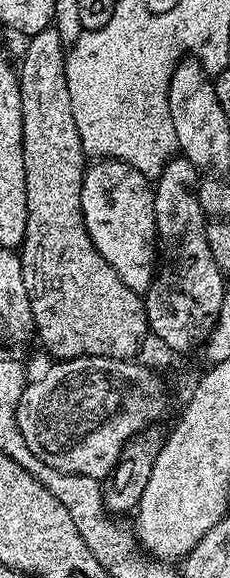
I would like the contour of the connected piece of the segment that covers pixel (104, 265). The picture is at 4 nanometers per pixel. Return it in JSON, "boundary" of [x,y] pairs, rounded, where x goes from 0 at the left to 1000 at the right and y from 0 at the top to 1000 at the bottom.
{"boundary":[[[209,47],[161,54],[161,61],[113,66],[109,76],[117,80],[100,85],[100,100],[87,102],[83,112],[74,111],[74,125],[83,128],[83,163],[91,164],[91,206],[100,208],[100,280],[109,282],[109,330],[117,332],[117,384],[109,386],[104,413],[91,422],[91,443],[100,448],[100,474],[109,476],[109,503],[126,503],[126,531],[135,533],[135,543],[143,545],[143,559],[152,561],[148,574],[170,576],[170,590],[226,611],[226,619],[287,621],[300,618],[483,618],[496,625],[552,625],[604,602],[622,597],[622,588],[648,583],[648,564],[639,559],[639,531],[626,516],[600,507],[583,507],[561,497],[543,497],[543,490],[526,490],[526,483],[491,462],[461,452],[461,448],[435,441],[417,431],[396,426],[396,415],[378,405],[378,394],[361,384],[361,367],[352,365],[352,324],[361,322],[361,301],[370,298],[370,253],[352,247],[352,234],[335,227],[335,213],[317,206],[309,197],[309,173],[300,171],[300,157],[291,156],[291,116],[283,111],[283,74],[261,69],[257,55],[235,47]]]}

